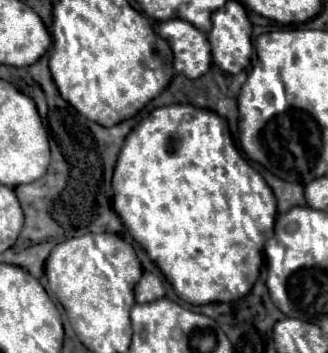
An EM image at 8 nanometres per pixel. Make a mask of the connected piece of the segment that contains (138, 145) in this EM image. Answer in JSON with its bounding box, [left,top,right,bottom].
[113,105,277,305]

